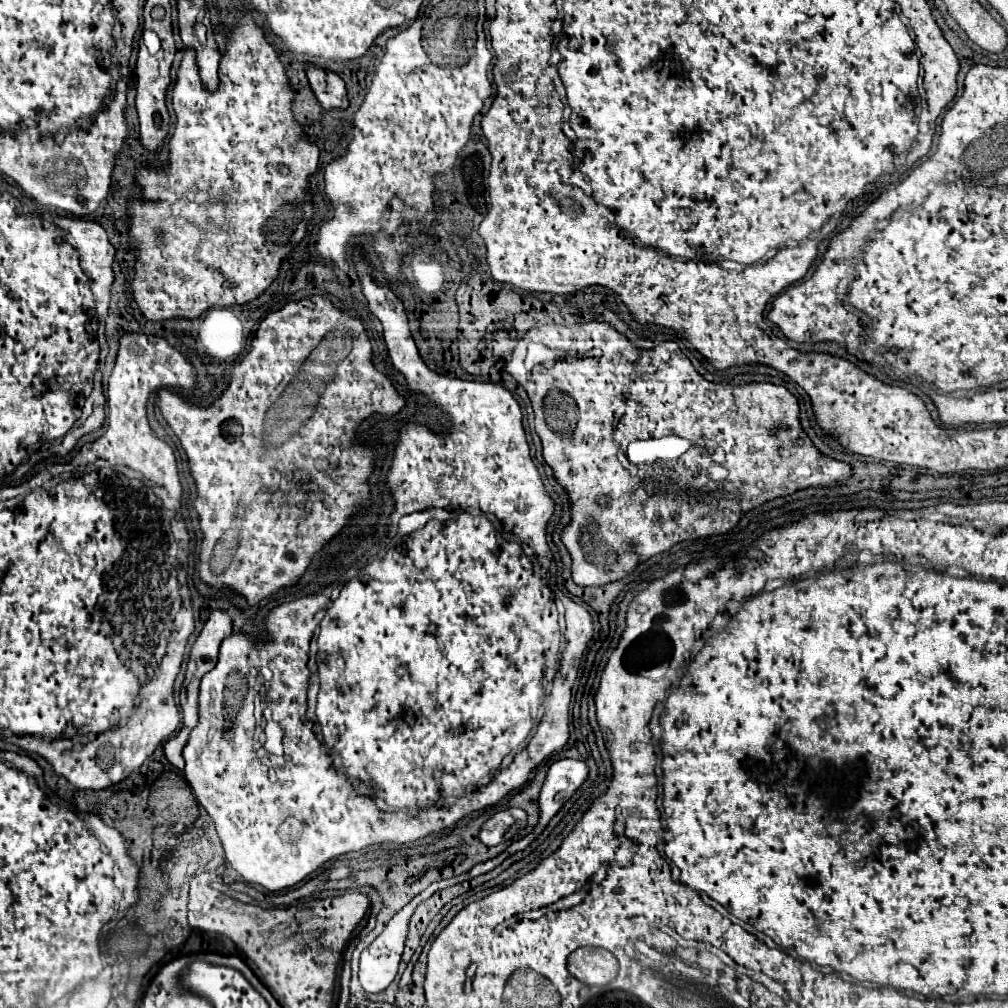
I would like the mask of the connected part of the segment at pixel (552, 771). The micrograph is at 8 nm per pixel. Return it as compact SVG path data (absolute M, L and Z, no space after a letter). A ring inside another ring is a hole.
M563 758L563 760L557 760L557 762L553 762L551 764L551 768L549 768L549 772L547 772L547 776L545 776L545 782L543 782L543 788L541 788L541 794L539 794L539 800L537 800L537 804L539 804L539 822L537 822L537 826L533 828L533 832L531 834L527 834L527 836L523 836L521 840L517 840L517 842L511 842L507 848L505 848L505 852L501 852L501 856L495 856L493 860L487 860L487 862L481 862L481 864L477 864L477 866L473 866L467 874L463 874L463 876L459 876L459 878L451 878L451 880L439 880L439 882L433 882L429 888L433 888L433 894L437 892L437 890L441 890L441 888L445 888L445 886L451 886L451 884L455 884L457 880L461 882L461 880L471 880L473 876L479 876L479 874L485 874L485 872L489 872L489 870L493 870L495 866L499 866L507 856L511 856L511 854L515 854L515 852L519 852L519 850L523 850L523 848L527 848L541 832L543 832L543 828L547 826L547 822L561 810L561 806L571 798L571 794L583 784L583 780L587 778L587 764L583 762L583 760L571 760L571 758Z

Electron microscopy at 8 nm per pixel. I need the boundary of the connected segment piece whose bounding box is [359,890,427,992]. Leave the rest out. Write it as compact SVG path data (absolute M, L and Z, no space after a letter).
M425 890L415 896L405 908L401 908L401 912L397 912L393 916L393 920L389 920L389 924L385 926L385 930L373 940L373 944L369 948L363 950L361 954L361 964L359 964L359 980L361 980L361 986L365 988L365 992L383 992L391 982L393 978L397 976L397 966L401 962L401 954L403 954L403 948L405 948L405 940L407 940L407 932L409 932L409 920L415 912L415 908L427 900L427 894Z

